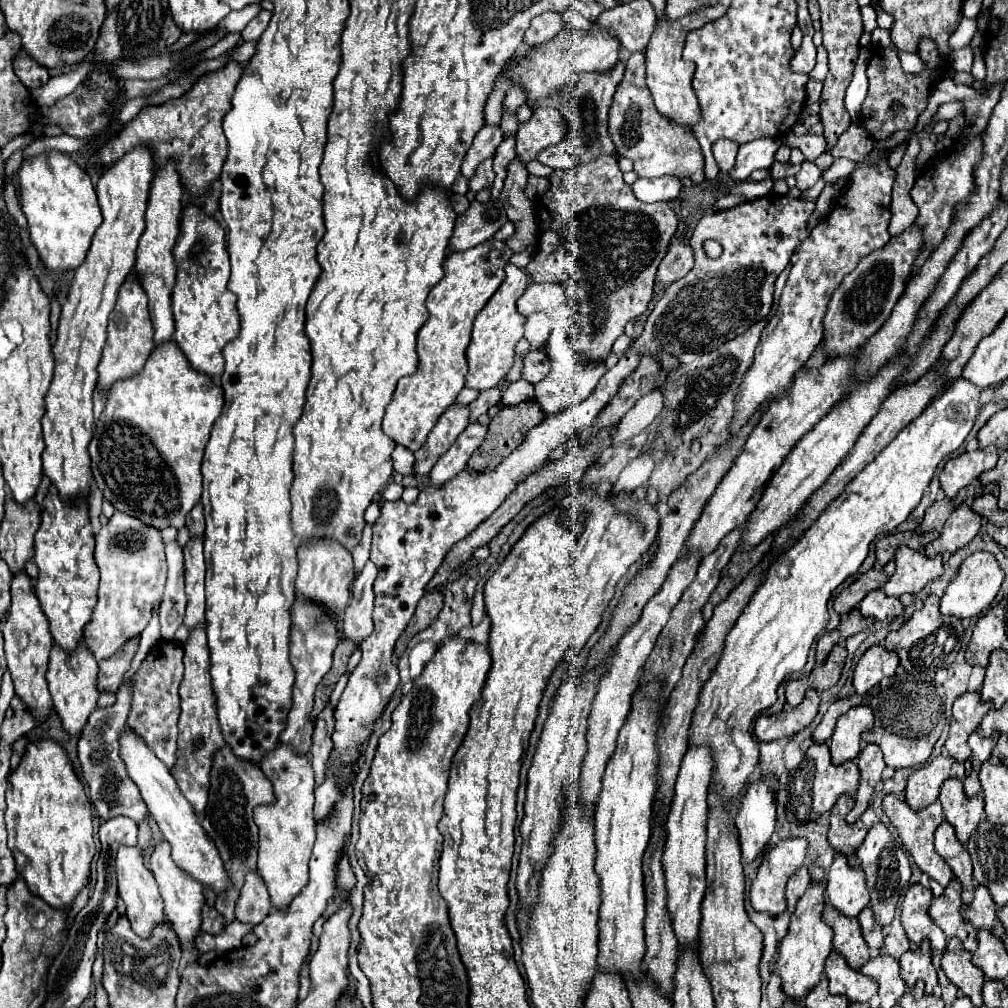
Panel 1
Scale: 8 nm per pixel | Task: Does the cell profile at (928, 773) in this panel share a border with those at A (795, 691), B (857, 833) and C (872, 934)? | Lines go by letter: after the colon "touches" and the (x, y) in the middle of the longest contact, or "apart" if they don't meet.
A: apart
B: apart
C: apart

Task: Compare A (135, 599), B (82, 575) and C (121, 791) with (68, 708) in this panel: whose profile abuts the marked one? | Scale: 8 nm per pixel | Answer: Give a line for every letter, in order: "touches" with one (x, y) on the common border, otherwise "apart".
A: touches (90, 652)
B: touches (66, 650)
C: touches (87, 722)

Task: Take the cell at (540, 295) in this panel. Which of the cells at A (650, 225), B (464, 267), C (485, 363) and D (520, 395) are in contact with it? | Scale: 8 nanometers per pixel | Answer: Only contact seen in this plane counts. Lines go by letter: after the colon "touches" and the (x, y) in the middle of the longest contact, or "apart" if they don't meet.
A: touches (549, 281)
B: apart
C: touches (517, 301)
D: apart

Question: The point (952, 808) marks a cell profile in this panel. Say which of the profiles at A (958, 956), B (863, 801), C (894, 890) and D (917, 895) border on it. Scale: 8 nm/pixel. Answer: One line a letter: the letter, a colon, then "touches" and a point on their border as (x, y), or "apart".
A: apart
B: apart
C: apart
D: apart

